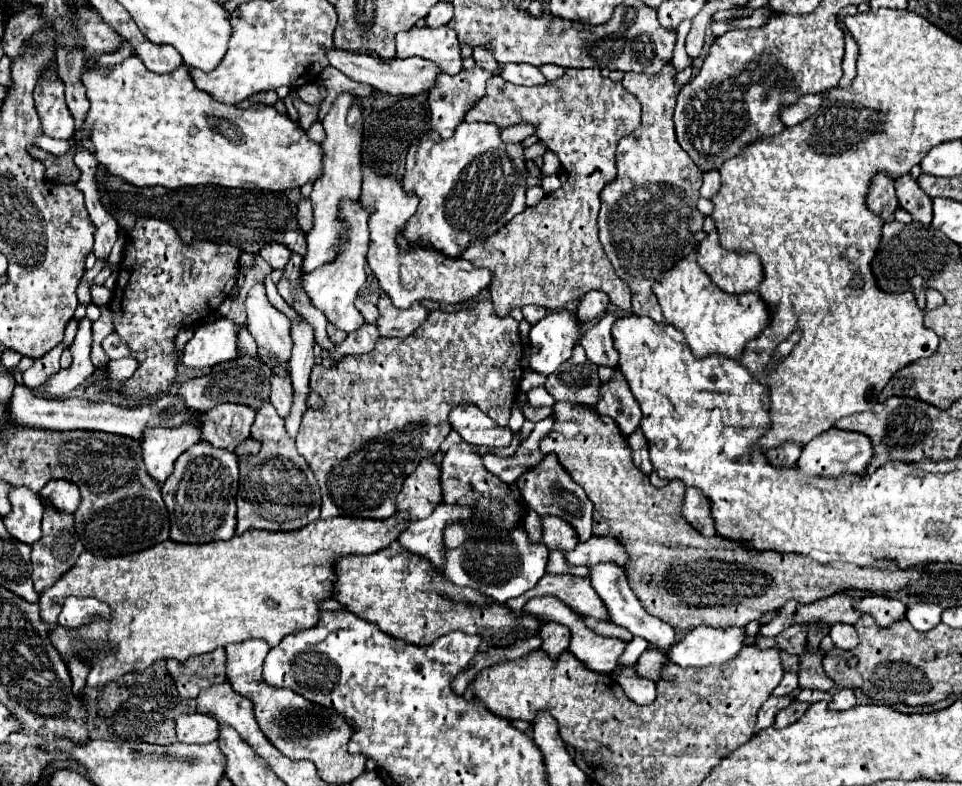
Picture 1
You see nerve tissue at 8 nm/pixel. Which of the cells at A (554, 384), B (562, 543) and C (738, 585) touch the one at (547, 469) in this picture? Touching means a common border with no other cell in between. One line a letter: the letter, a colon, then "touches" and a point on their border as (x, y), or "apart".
A: apart
B: touches (565, 521)
C: touches (577, 483)

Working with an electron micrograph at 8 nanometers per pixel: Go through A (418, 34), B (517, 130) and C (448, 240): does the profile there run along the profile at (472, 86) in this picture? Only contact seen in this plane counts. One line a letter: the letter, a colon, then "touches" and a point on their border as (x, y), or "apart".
A: touches (452, 74)
B: apart
C: touches (448, 137)

